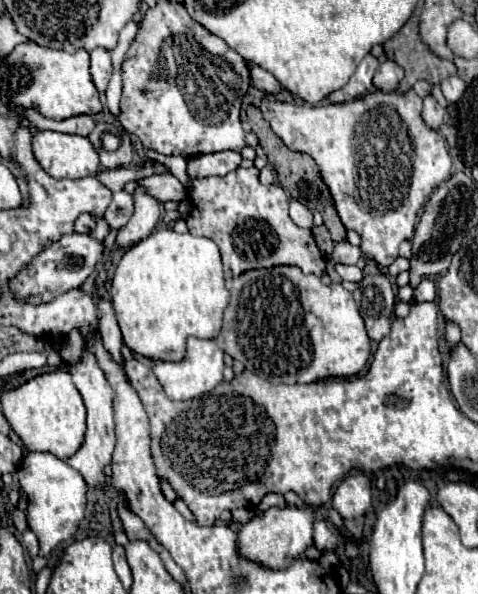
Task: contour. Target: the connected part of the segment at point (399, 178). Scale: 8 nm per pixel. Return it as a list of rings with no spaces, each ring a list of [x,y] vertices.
[[[376,90],[350,102],[312,106],[308,102],[276,102],[272,96],[264,96],[260,110],[272,126],[274,134],[290,150],[306,152],[316,160],[322,180],[334,198],[342,224],[348,230],[358,232],[358,236],[362,238],[362,252],[368,258],[376,260],[382,268],[390,266],[398,258],[398,246],[404,240],[412,240],[418,212],[424,208],[434,188],[440,182],[448,180],[452,174],[452,158],[448,154],[446,140],[440,136],[440,132],[426,128],[420,116],[422,98],[414,90],[408,90],[404,94],[384,94]]]

